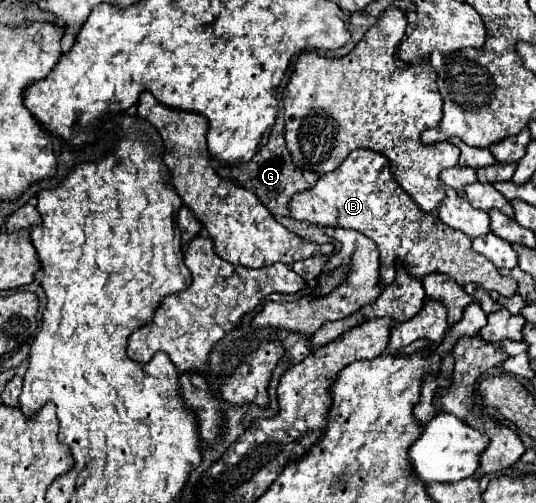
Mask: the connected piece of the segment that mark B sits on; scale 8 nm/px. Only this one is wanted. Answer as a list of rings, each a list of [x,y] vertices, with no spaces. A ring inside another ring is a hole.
[[[371,149],[351,151],[333,173],[319,177],[313,187],[297,193],[289,201],[289,215],[321,227],[347,227],[365,233],[381,251],[381,281],[385,285],[393,283],[395,259],[399,259],[417,279],[429,273],[445,273],[459,285],[477,283],[505,297],[517,293],[517,281],[503,277],[487,257],[475,253],[465,233],[443,225],[437,215],[421,211],[413,197],[395,181],[389,159]]]

